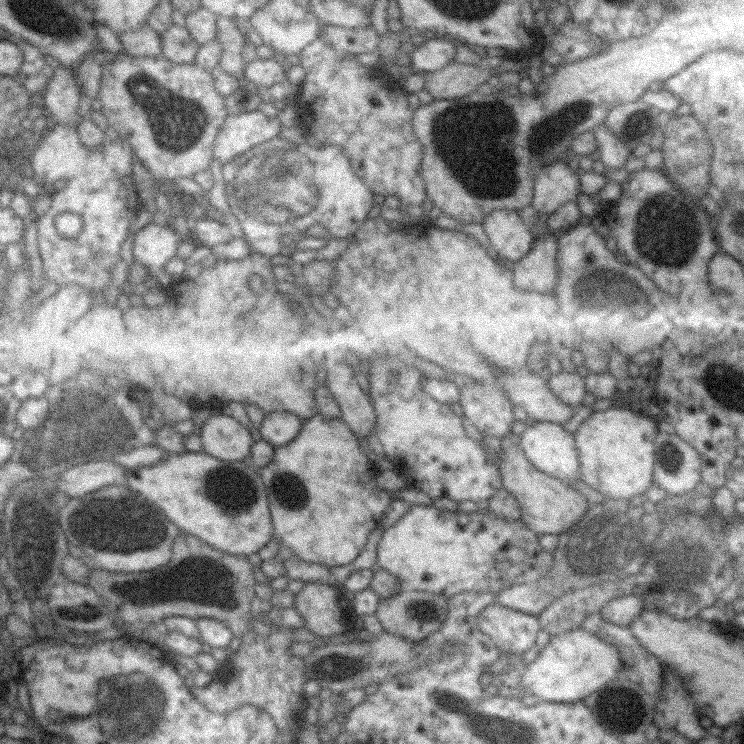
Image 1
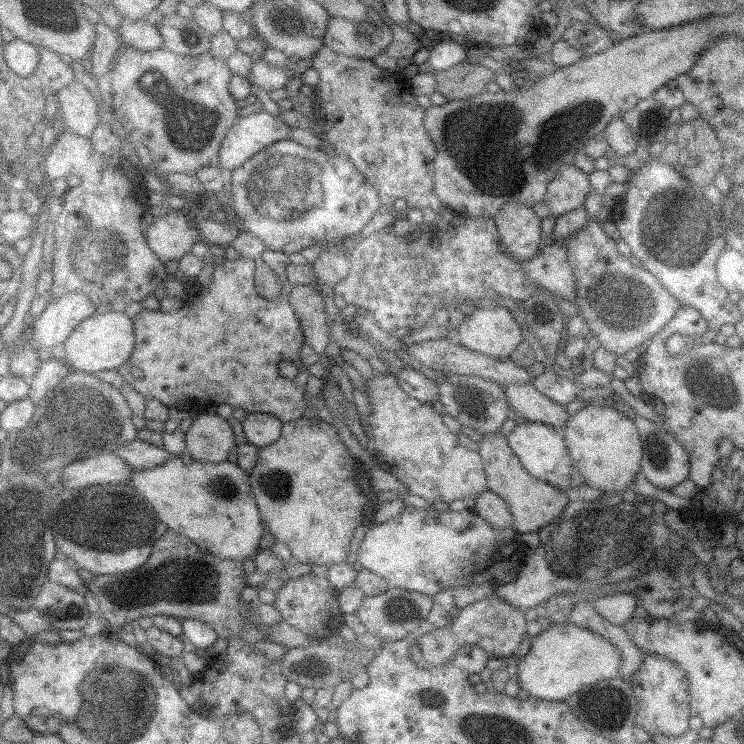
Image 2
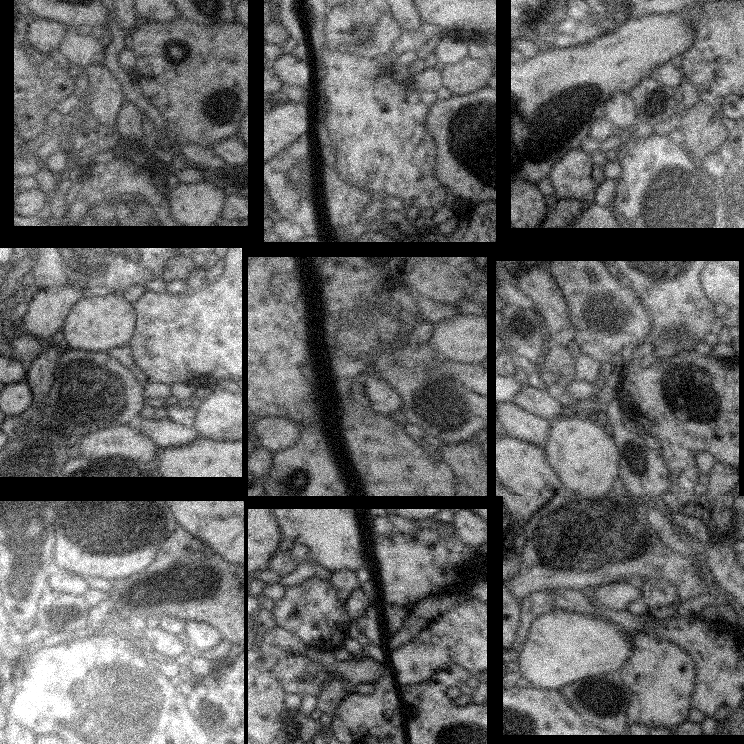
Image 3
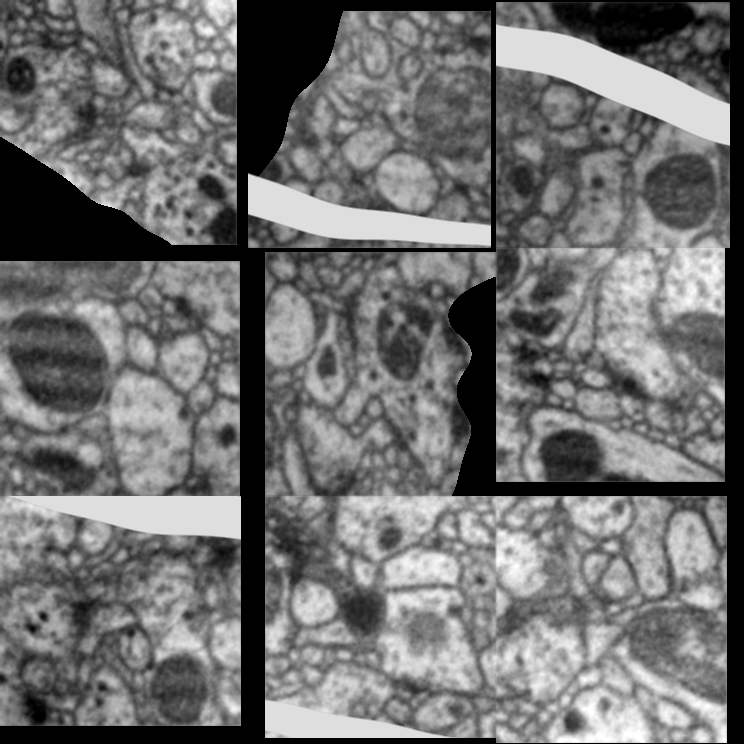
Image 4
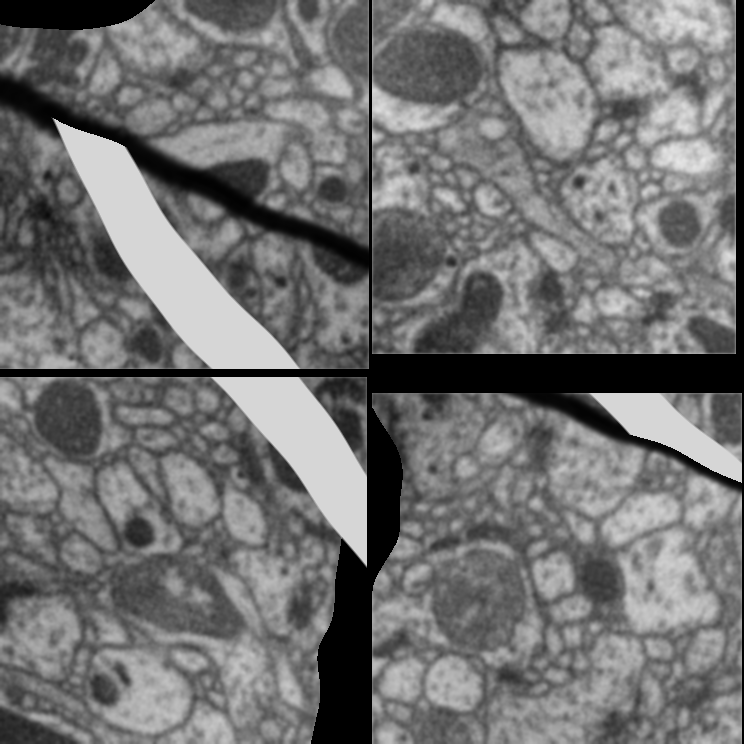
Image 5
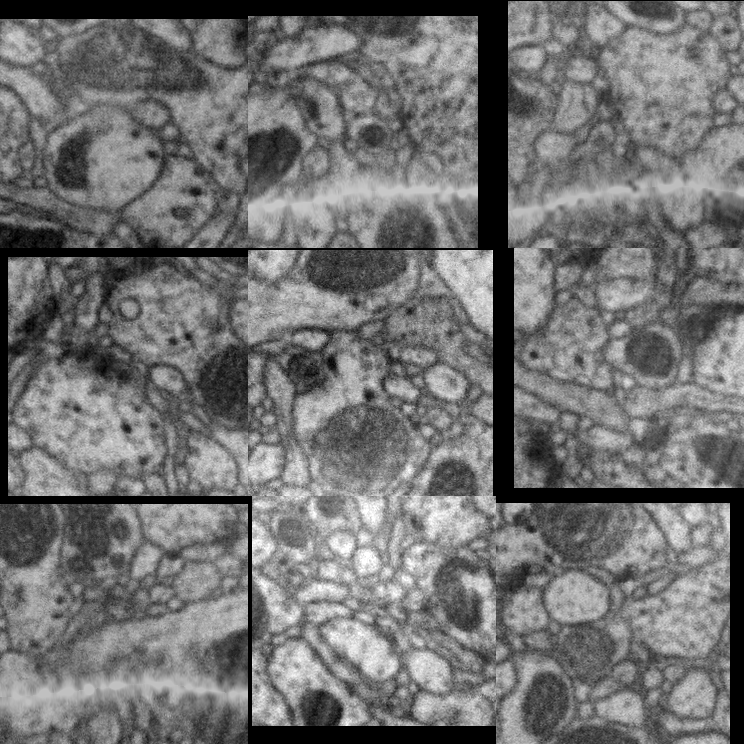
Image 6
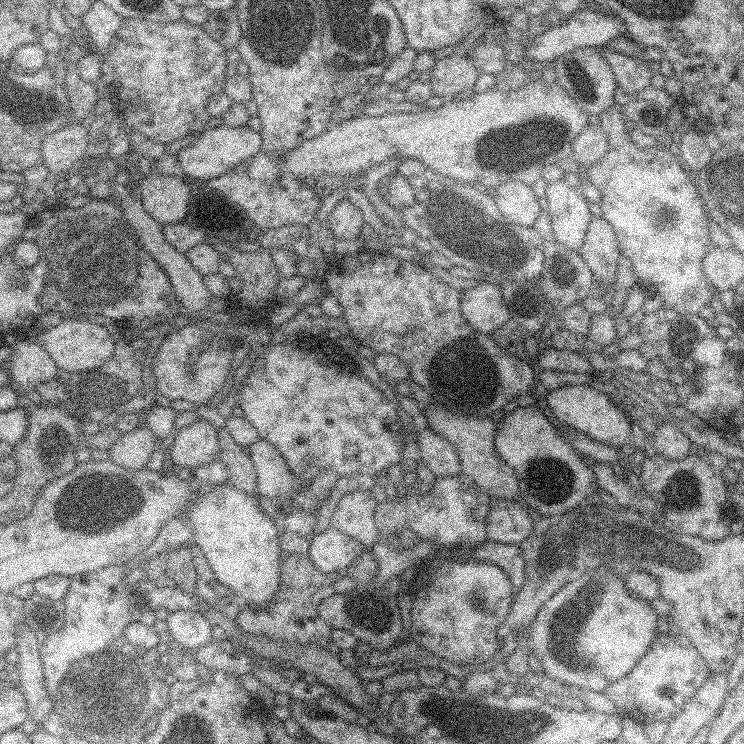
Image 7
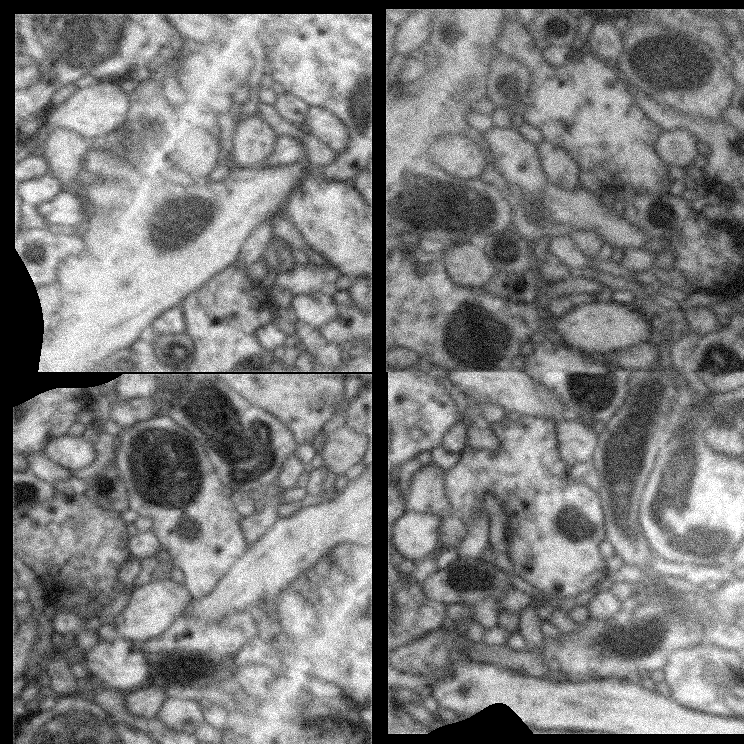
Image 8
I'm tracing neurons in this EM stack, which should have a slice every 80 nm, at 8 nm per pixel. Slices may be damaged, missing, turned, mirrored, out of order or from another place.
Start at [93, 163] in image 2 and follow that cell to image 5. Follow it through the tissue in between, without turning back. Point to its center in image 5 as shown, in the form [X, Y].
[480, 599]

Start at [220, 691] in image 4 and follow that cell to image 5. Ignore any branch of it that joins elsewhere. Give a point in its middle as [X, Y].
[142, 416]

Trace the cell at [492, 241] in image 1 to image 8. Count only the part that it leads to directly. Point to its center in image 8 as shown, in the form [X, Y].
[457, 155]

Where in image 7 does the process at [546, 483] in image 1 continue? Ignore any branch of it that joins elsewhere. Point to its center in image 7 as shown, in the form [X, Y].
[473, 437]

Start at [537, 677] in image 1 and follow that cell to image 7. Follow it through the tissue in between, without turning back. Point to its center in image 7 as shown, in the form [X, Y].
[592, 632]

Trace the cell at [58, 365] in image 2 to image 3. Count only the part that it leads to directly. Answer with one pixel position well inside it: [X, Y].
[38, 377]

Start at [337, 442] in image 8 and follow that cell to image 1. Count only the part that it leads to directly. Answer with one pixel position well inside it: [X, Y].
[458, 80]

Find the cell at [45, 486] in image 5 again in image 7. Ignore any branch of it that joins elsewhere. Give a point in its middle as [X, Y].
[442, 459]

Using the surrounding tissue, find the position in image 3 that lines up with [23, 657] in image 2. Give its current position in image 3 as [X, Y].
[25, 660]

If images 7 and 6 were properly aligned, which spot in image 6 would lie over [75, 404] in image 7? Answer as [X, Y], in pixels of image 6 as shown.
[567, 658]

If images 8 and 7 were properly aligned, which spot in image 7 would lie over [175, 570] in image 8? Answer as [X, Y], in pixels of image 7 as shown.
[251, 124]

